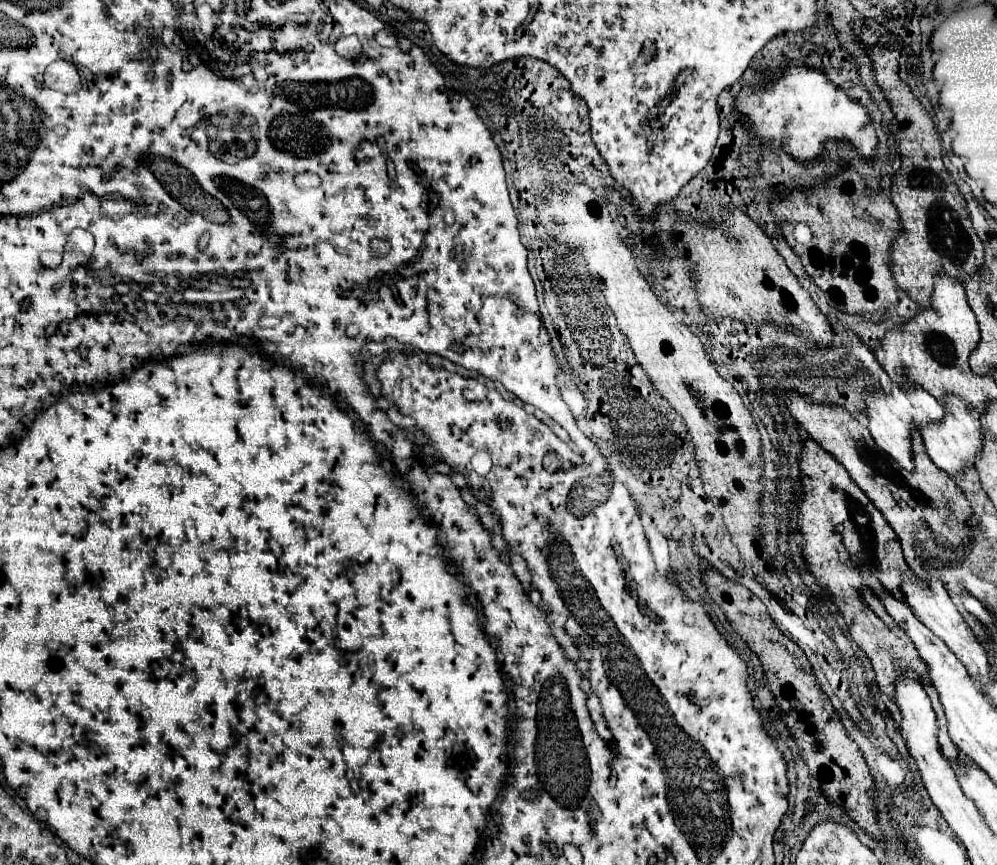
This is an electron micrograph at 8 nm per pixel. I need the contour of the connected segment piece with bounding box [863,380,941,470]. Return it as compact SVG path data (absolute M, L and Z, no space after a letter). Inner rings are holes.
M891 380L891 392L885 392L879 384L867 384L863 394L863 404L865 404L867 428L875 444L881 450L885 450L889 456L893 456L897 462L901 462L901 466L907 466L911 470L913 468L911 446L909 446L911 424L919 428L921 422L925 422L925 418L941 418L941 404L923 386L909 380L903 384Z

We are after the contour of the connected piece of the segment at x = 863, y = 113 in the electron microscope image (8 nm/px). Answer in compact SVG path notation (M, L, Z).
M789 62L789 68L779 82L745 88L737 96L735 104L737 110L745 114L747 128L753 128L761 138L769 138L775 146L783 144L785 150L799 162L815 160L829 138L849 140L863 158L871 158L877 144L867 110L847 98L847 94L835 88L829 80L825 80L823 72L809 70L799 62Z

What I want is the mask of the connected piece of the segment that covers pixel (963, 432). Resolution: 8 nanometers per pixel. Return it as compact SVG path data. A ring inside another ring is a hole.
M947 394L943 406L943 418L921 426L921 438L929 458L947 474L957 474L963 466L973 464L973 454L977 454L977 446L981 446L981 426L977 426L977 414L971 412L971 408L959 396Z

